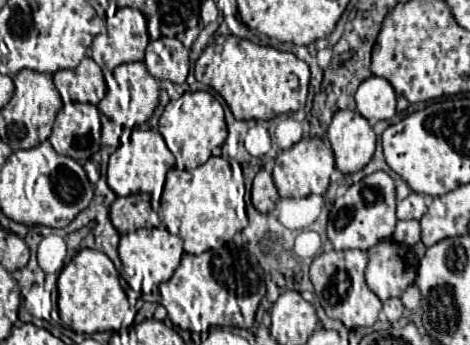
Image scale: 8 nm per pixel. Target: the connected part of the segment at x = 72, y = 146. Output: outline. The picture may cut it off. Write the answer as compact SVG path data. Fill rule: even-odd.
M67 104L57 112L53 132L49 136L57 154L69 156L77 162L87 162L99 152L101 118L97 106L91 104Z

